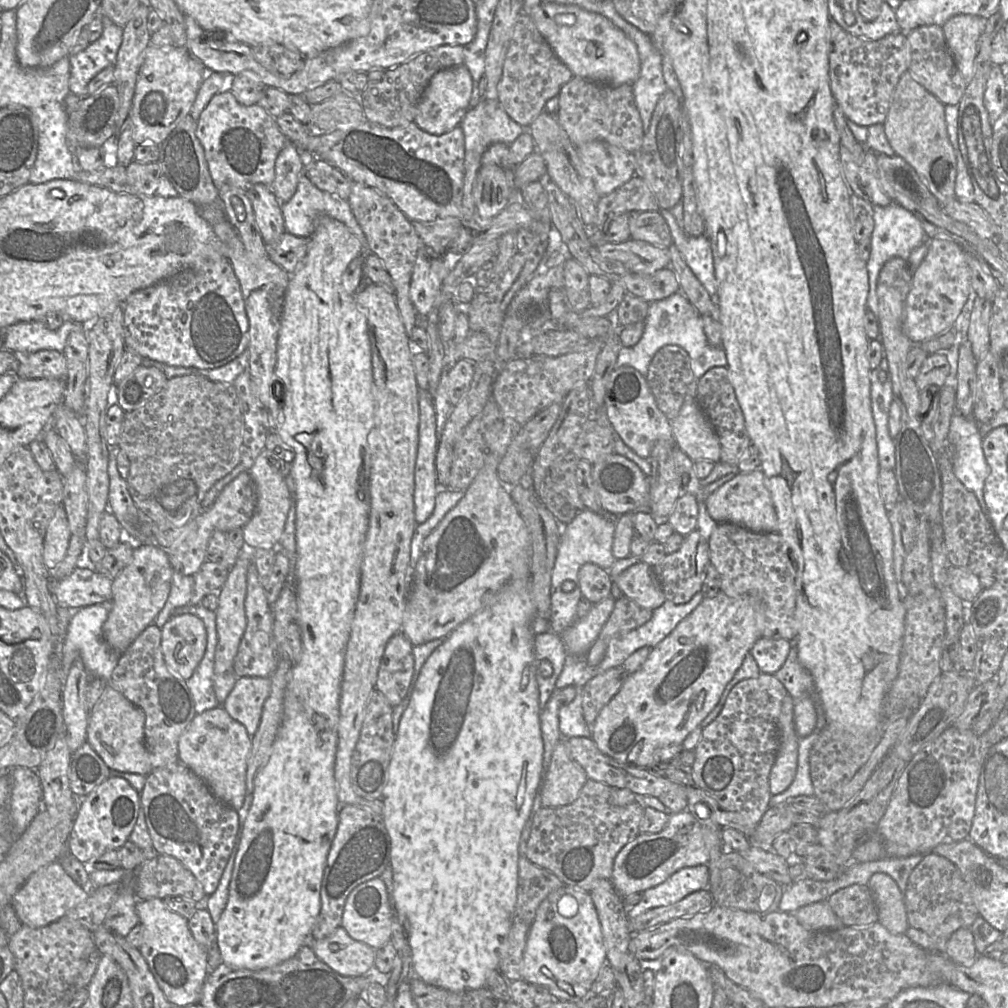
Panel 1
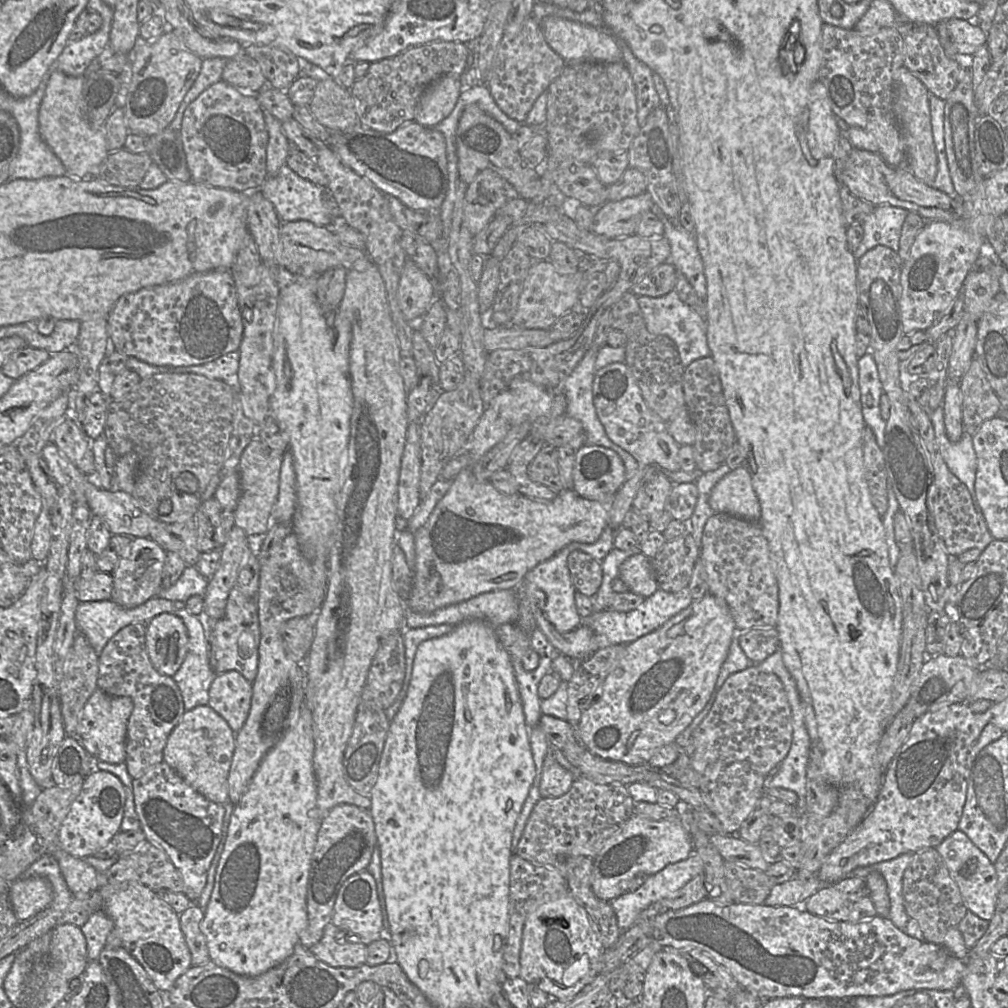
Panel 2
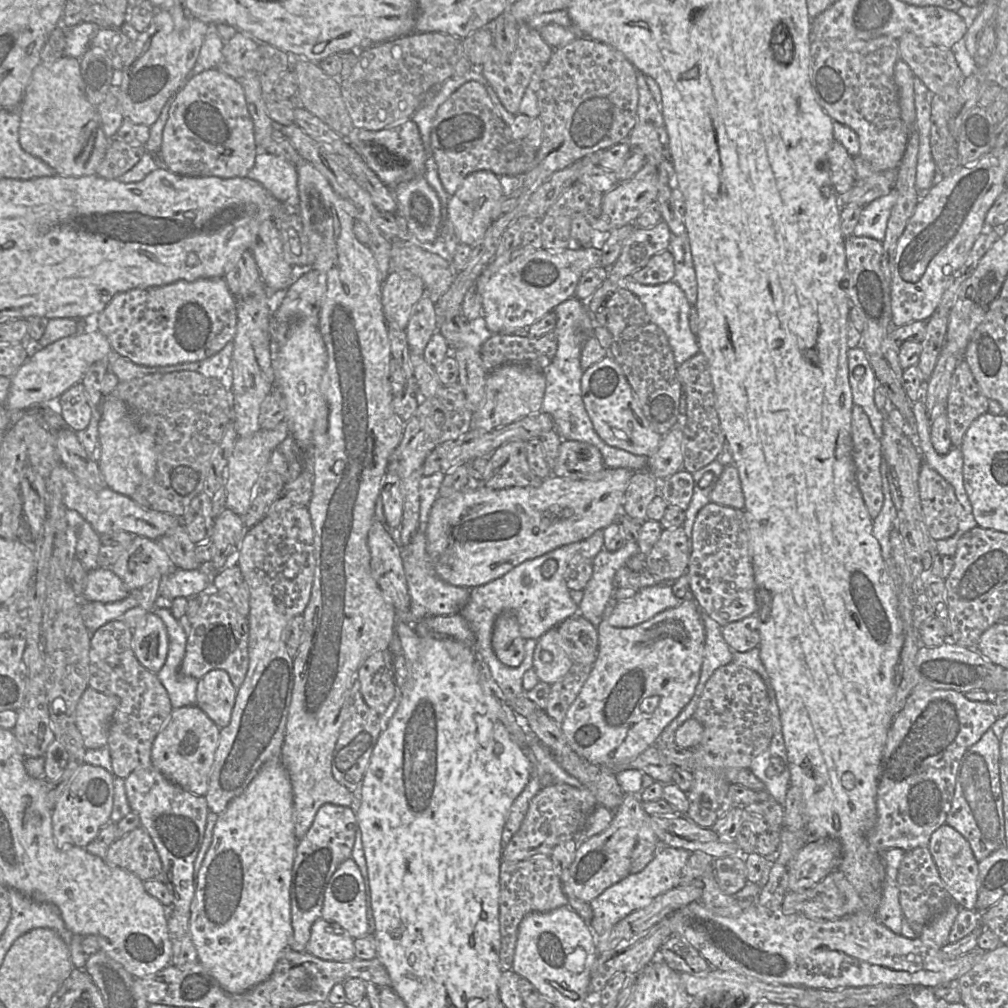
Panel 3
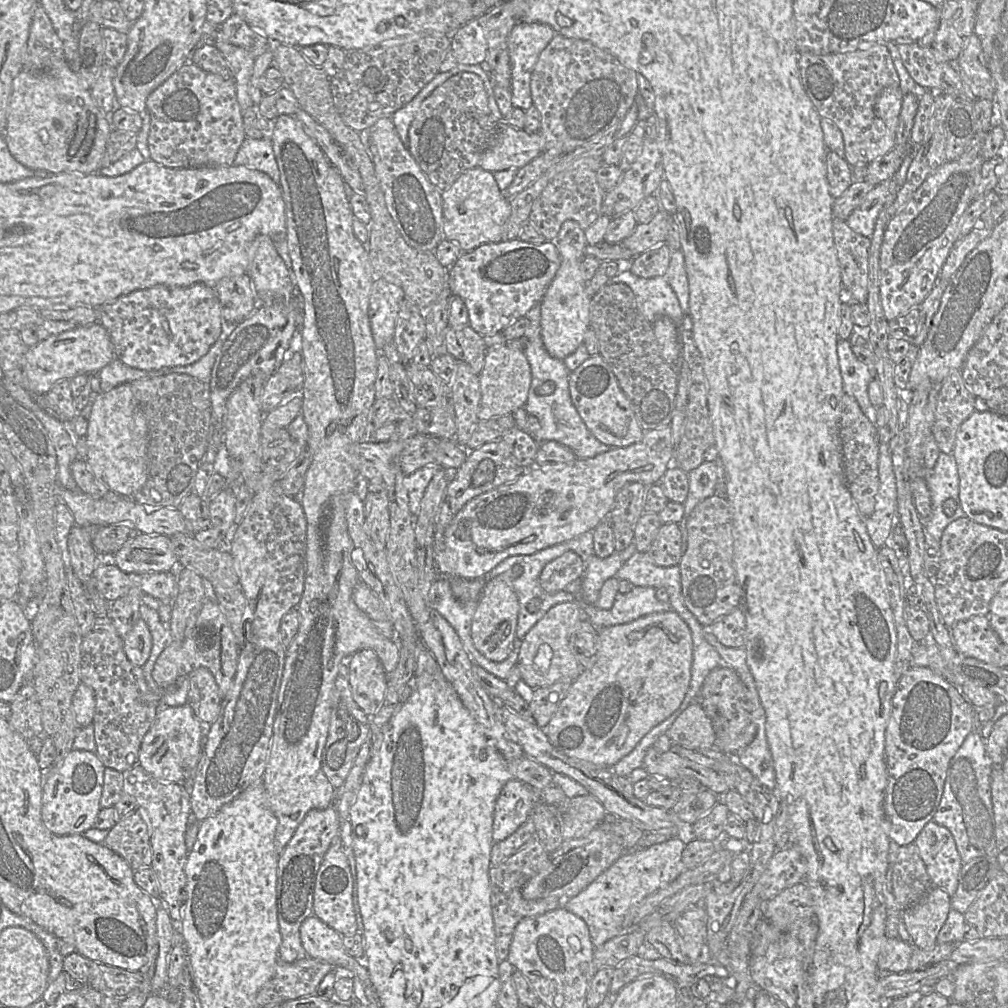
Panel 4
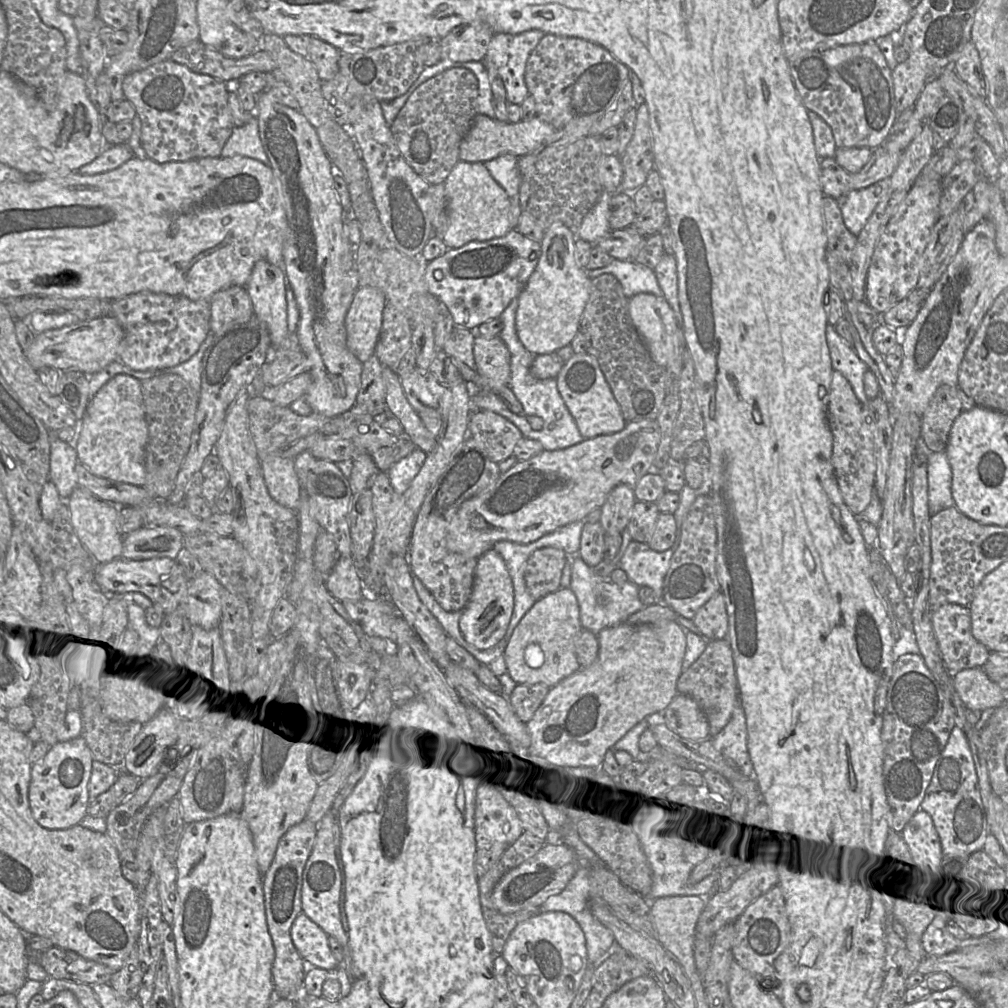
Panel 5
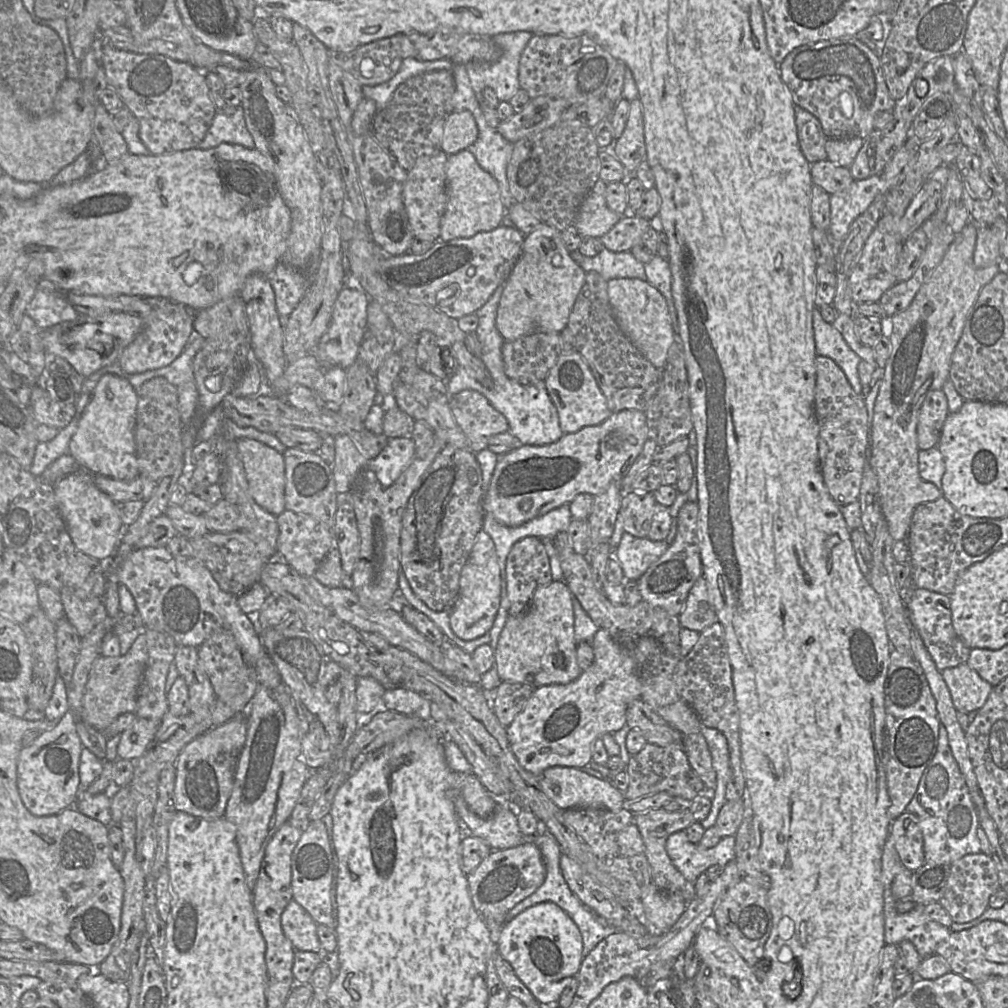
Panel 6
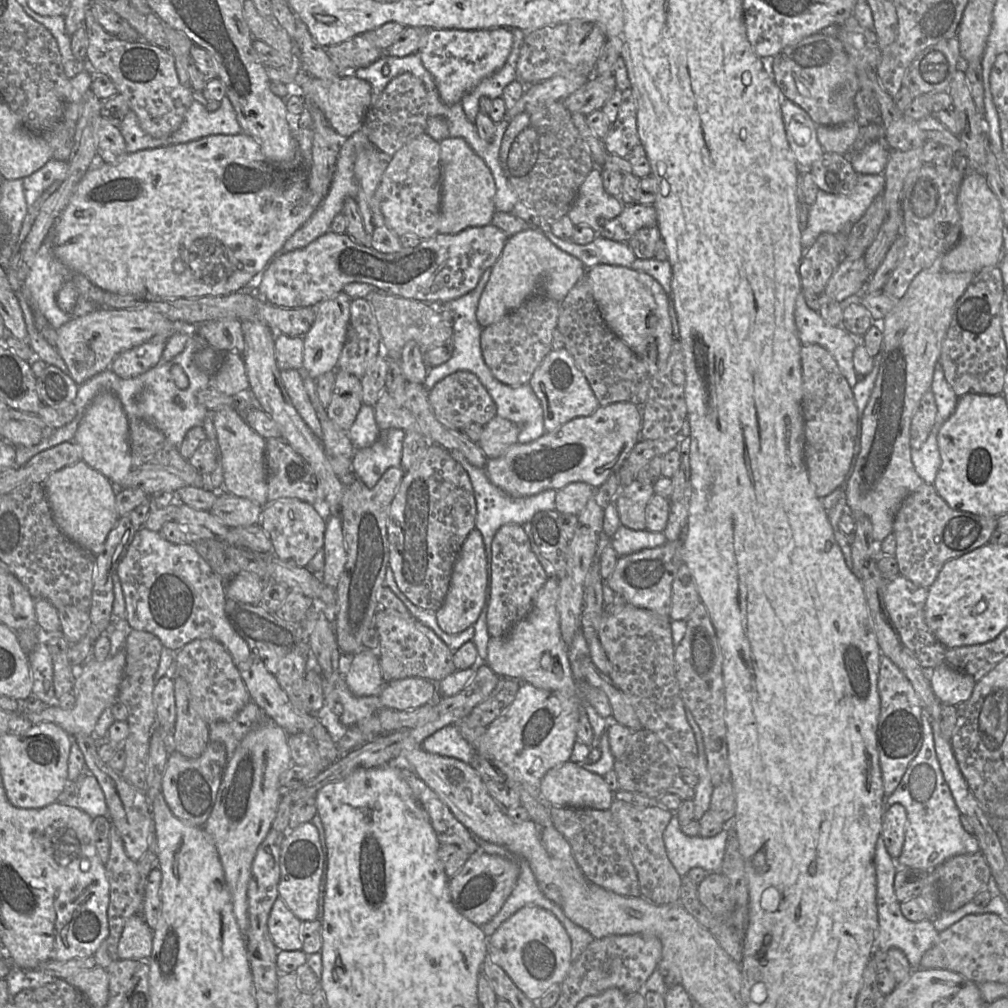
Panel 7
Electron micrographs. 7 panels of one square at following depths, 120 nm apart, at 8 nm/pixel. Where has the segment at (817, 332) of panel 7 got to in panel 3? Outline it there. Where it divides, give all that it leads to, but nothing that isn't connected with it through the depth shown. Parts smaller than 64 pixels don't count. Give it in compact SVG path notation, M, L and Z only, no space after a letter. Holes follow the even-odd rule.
M849 348L847 362L853 403L863 409L874 434L881 440L884 418L874 401L874 392L879 385L867 359L867 353L862 348Z

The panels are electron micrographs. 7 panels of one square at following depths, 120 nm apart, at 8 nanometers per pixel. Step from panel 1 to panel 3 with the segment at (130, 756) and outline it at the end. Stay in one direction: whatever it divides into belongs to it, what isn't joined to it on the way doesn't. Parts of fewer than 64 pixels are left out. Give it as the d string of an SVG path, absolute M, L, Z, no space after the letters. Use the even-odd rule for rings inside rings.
M88 687L76 707L76 725L87 749L107 746L108 729L120 701Z

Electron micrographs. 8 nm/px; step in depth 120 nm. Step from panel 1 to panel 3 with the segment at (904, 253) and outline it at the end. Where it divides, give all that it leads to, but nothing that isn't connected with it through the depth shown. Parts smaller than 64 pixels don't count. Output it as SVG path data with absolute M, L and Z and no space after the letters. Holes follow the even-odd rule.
M890 192L862 207L859 222L854 229L854 235L883 242L888 220L896 200L897 194Z

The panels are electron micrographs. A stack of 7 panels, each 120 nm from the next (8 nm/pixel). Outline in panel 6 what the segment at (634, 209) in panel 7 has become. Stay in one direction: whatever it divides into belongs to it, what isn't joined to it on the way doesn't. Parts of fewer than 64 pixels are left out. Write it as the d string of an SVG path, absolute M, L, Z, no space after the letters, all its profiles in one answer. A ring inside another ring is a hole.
M628 212L600 239L604 248L613 252L631 251L643 233L652 225L649 220Z

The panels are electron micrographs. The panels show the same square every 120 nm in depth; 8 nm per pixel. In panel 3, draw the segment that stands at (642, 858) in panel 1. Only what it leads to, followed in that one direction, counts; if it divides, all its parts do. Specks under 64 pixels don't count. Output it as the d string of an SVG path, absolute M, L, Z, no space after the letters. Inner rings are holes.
M625 794L623 803L614 811L610 826L600 834L579 843L575 859L570 867L561 873L563 887L568 885L574 896L591 902L610 886L630 874L633 862L642 854L656 853L662 846L650 825L650 815L643 809L637 795Z

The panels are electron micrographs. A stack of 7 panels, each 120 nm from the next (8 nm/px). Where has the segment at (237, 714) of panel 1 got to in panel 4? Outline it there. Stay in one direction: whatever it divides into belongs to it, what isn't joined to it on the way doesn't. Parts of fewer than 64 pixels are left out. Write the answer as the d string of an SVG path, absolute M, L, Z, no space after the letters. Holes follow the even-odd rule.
M200 668L187 677L190 679L187 704L196 718L206 727L219 716L223 696L214 676L206 668Z

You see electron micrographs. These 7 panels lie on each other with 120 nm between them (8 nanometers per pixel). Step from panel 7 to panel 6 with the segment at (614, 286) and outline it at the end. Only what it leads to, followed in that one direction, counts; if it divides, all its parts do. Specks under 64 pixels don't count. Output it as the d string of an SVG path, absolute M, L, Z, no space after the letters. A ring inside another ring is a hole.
M636 278L608 280L607 292L613 314L622 332L656 369L662 370L671 345L678 339L664 296L647 280Z

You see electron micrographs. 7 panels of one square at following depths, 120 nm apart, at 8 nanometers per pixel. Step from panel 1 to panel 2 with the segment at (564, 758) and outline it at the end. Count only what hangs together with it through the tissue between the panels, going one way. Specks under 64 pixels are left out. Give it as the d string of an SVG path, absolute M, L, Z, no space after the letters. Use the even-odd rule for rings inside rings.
M549 752L543 764L540 781L541 797L550 798L564 795L569 791L574 780L574 775Z

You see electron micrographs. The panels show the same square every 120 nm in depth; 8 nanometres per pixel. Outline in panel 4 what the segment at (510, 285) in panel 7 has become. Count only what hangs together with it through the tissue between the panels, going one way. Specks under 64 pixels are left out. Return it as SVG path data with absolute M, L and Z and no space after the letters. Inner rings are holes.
M573 220L565 221L554 241L560 255L560 267L540 302L541 338L550 356L563 360L584 340L590 328L591 297L586 292L587 281L581 271L584 249L588 245L585 231Z

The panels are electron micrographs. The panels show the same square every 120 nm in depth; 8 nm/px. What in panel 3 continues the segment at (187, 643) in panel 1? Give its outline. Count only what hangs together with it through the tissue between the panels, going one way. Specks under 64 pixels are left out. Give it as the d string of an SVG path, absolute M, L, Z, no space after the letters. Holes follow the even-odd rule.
M153 612L144 616L133 631L131 646L140 664L157 674L166 662L169 637L164 622Z

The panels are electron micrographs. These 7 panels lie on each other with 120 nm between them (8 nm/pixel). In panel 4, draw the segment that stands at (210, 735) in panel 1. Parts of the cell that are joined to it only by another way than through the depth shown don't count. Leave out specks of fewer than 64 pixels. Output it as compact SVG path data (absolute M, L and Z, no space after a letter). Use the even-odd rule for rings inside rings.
M186 704L176 707L160 707L155 720L144 736L138 765L161 781L184 784L190 783L199 771L198 763L204 751L207 728Z

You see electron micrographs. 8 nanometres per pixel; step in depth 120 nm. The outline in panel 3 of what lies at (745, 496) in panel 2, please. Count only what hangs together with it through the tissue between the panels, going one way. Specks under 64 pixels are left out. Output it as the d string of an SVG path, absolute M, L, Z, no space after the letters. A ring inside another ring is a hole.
M736 466L724 467L711 491L710 502L738 510L744 509L745 498Z

